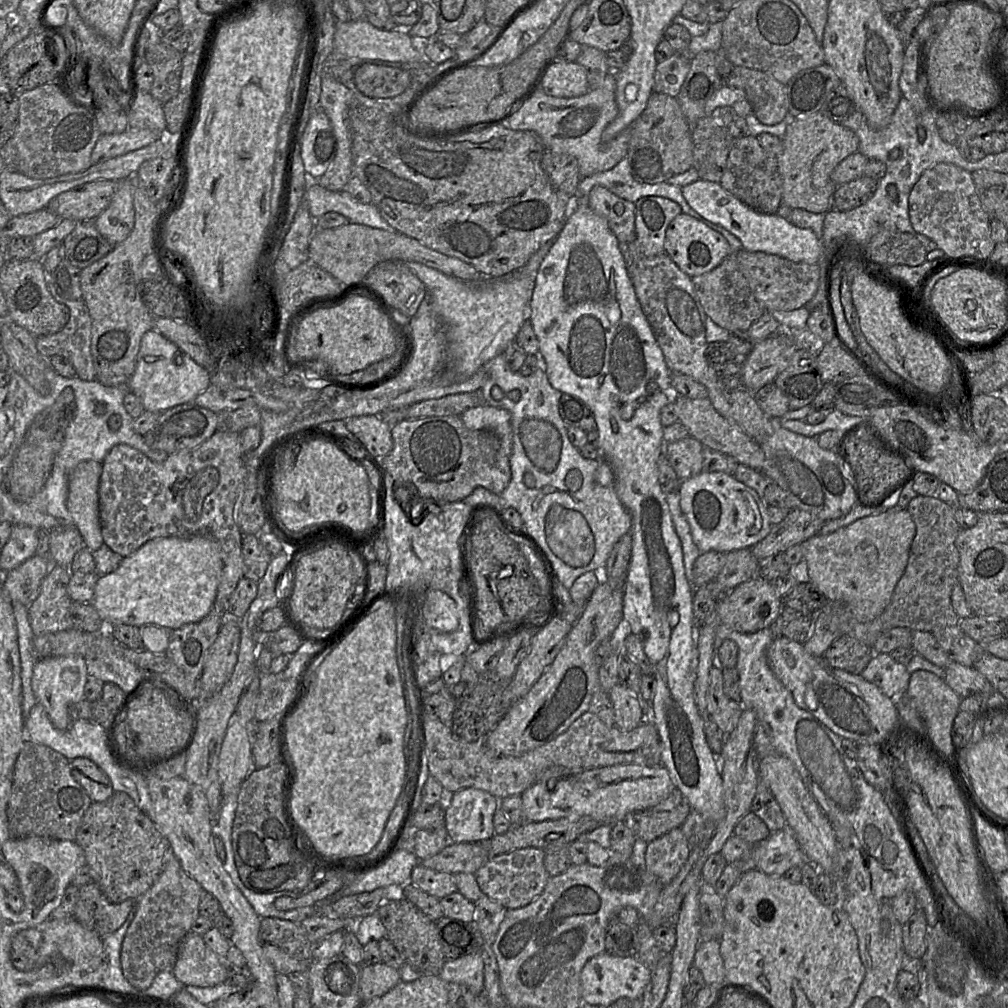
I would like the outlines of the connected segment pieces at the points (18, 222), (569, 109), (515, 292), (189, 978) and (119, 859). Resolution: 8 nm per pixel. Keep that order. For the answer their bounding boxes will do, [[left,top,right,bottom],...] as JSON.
[[2,208,62,238],[502,72,631,178],[404,242,553,383],[173,932,228,987],[75,792,169,903]]

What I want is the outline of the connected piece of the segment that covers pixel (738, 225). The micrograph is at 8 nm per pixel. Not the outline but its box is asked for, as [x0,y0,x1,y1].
[682,179,823,264]

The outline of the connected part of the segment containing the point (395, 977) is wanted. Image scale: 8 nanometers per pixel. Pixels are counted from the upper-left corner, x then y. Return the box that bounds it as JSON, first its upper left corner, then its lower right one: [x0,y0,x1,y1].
[360,963,401,1002]

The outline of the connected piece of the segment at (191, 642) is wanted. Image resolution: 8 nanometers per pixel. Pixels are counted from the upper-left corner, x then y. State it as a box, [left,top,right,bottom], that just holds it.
[99,431,247,680]

